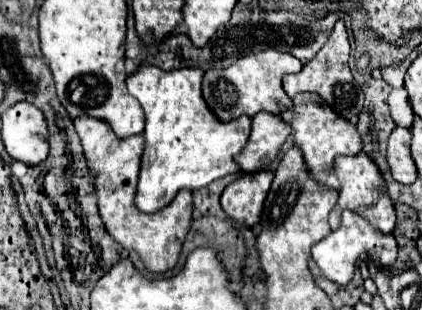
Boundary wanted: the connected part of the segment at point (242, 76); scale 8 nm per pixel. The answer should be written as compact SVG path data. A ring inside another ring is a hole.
M267 49L261 53L251 53L241 57L235 65L227 69L211 69L203 75L203 97L209 109L221 119L231 121L241 115L257 115L259 111L269 111L279 115L283 109L289 109L293 103L281 87L281 77L287 73L299 73L301 61L291 53L283 53L277 49Z

